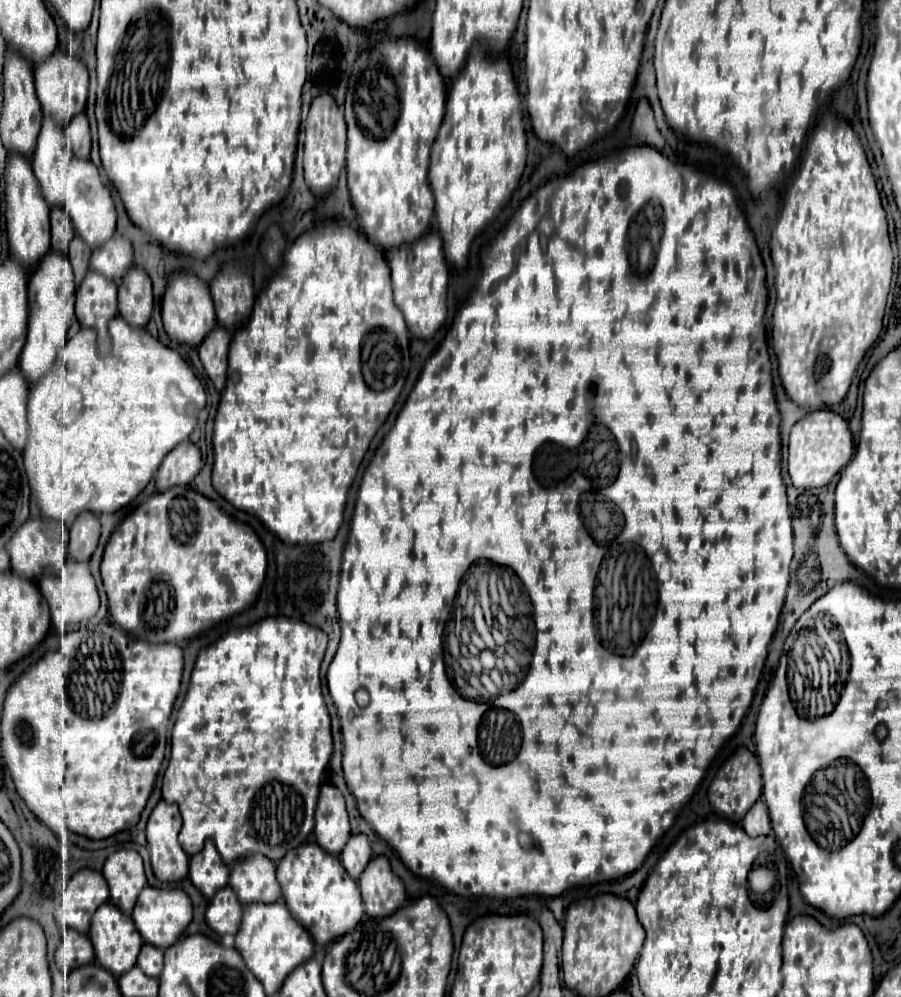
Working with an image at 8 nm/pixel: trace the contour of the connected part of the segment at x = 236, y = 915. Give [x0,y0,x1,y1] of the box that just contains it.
[207,886,243,936]

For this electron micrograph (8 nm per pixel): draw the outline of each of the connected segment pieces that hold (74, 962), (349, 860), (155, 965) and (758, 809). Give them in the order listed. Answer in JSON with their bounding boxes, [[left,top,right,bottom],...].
[[55,928,95,970],[339,834,373,882],[137,944,163,978],[741,800,771,836]]

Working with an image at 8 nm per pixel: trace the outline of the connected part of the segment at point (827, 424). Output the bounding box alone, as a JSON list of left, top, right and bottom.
[789,412,853,488]

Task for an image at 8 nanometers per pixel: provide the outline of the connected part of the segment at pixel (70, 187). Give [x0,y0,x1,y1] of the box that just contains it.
[57,158,117,248]

